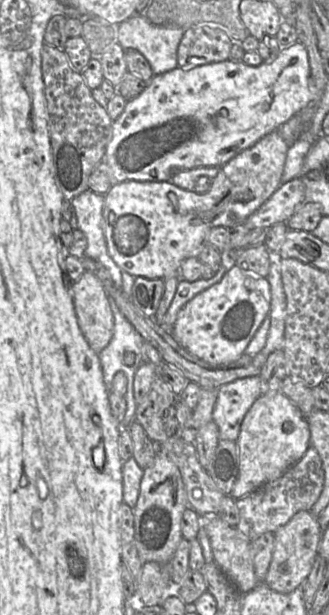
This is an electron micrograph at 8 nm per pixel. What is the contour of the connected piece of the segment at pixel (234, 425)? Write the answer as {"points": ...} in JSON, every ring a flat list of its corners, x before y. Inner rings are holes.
{"points":[[250,376,220,386,213,409,220,440,237,441,242,421,261,395,260,377]]}

